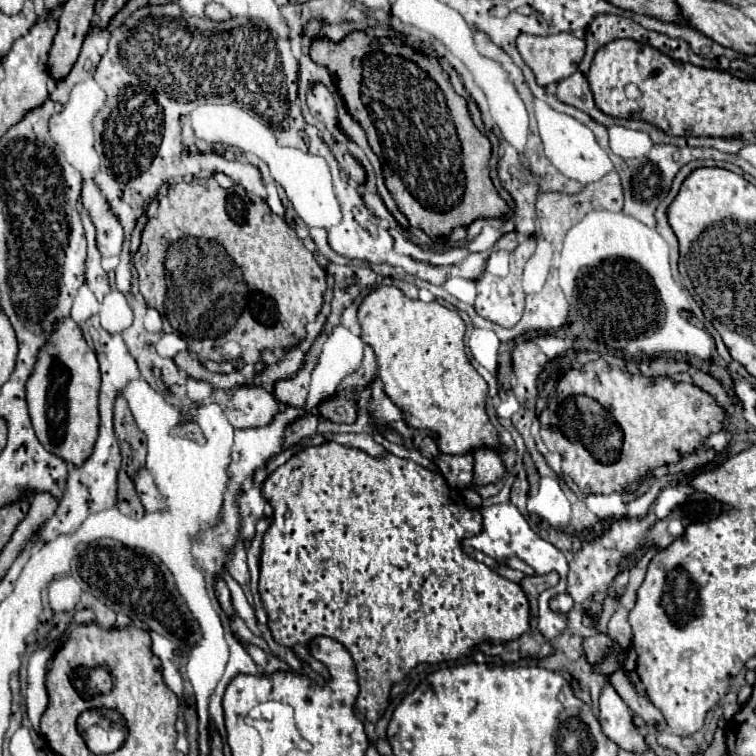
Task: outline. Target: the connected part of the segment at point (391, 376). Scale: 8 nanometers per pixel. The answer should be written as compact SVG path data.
M379 287L365 297L359 305L359 325L363 329L361 339L371 345L379 363L379 377L383 381L383 391L389 399L407 413L407 425L417 429L429 429L439 435L439 449L443 453L465 455L479 447L499 449L499 433L485 413L487 383L469 363L463 347L465 321L457 311L443 305L413 301L405 297L397 287Z

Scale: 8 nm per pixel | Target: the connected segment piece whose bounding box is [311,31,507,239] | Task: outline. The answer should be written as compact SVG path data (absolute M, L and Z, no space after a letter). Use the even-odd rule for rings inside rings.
M353 31L341 43L315 39L311 59L335 75L339 95L351 117L365 129L369 145L383 165L385 185L411 227L437 239L449 237L455 227L467 227L475 219L499 219L507 213L507 203L497 195L489 177L491 143L473 125L465 99L453 91L435 57L413 51L399 39L369 39L363 31Z

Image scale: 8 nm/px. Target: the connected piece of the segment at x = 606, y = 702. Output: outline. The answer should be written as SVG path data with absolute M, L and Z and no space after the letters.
M605 683L599 695L599 723L603 733L621 749L647 749L645 739L635 727L631 727L631 709L623 703L611 683Z

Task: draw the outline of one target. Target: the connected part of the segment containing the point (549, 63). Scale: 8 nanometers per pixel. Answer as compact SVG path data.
M557 33L557 35L547 35L547 37L539 37L539 35L519 35L517 37L517 49L519 55L523 57L525 65L533 71L537 83L541 87L549 85L549 83L557 83L561 79L567 79L569 75L573 75L585 55L585 41L577 39L573 33Z

